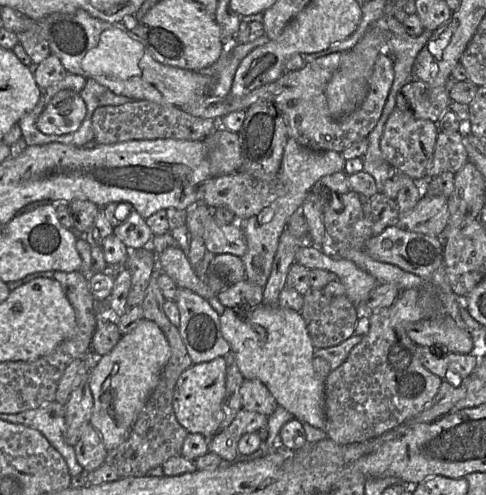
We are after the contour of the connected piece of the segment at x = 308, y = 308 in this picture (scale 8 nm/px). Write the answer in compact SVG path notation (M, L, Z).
M310 289L303 296L300 313L315 349L337 346L350 338L359 319L346 295L327 295L323 289Z

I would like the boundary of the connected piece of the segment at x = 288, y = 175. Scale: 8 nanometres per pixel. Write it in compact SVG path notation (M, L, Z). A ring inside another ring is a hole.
M289 137L286 142L279 177L283 181L286 193L277 198L258 215L250 217L241 227L244 231L247 252L241 260L246 270L246 279L256 285L265 287L271 274L272 264L276 255L279 239L286 229L289 218L297 212L309 197L313 185L322 177L337 172L343 172L345 160L335 151L314 151L300 145L295 139Z

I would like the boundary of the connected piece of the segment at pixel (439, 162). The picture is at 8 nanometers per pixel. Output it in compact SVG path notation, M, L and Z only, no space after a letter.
M440 132L432 162L427 170L427 179L444 171L457 173L469 161L461 132Z

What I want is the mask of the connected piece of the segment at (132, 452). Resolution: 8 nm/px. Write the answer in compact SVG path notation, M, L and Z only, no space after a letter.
M161 268L153 270L145 297L141 303L144 319L154 322L164 333L170 346L171 356L164 367L157 386L148 398L126 440L117 448L107 451L105 463L111 465L120 478L144 477L147 473L174 456L181 456L182 446L188 432L179 424L173 410L172 398L180 375L193 365L181 339L179 329L174 326L163 311L164 297L158 285Z

